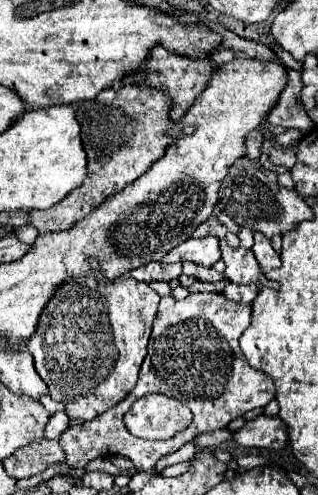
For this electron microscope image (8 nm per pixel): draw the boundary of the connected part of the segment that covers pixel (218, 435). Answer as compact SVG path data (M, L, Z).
M223 428L223 430L215 430L211 434L199 434L199 436L195 436L193 444L201 450L201 448L215 448L215 446L227 442L227 440L231 440L231 432L227 428Z

